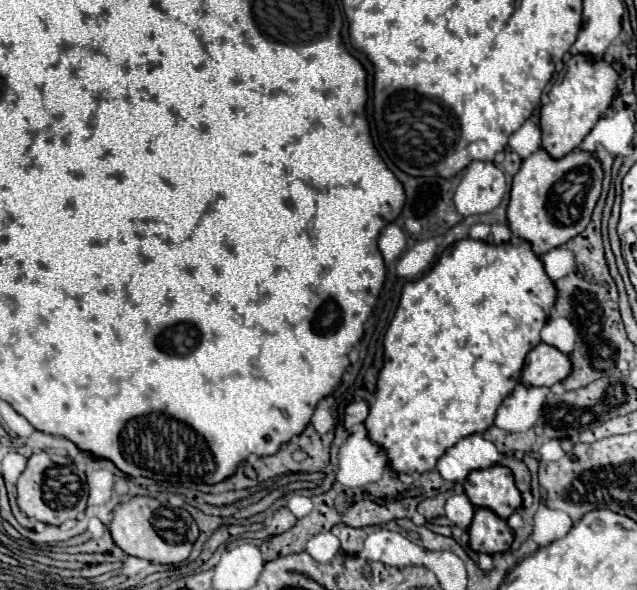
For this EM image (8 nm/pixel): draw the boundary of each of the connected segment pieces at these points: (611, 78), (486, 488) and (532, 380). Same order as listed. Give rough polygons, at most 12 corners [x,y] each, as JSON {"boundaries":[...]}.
{"boundaries":[[[570,56],[540,108],[542,148],[576,150],[618,90],[604,58]],[[500,464],[470,472],[474,506],[504,520],[522,506],[512,472]],[[540,342],[522,382],[554,386],[572,370],[570,356]]]}

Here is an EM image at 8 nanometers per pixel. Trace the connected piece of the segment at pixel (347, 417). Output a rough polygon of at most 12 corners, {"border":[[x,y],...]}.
{"border":[[354,402],[344,412],[344,426],[352,428],[368,418],[368,404]]}

